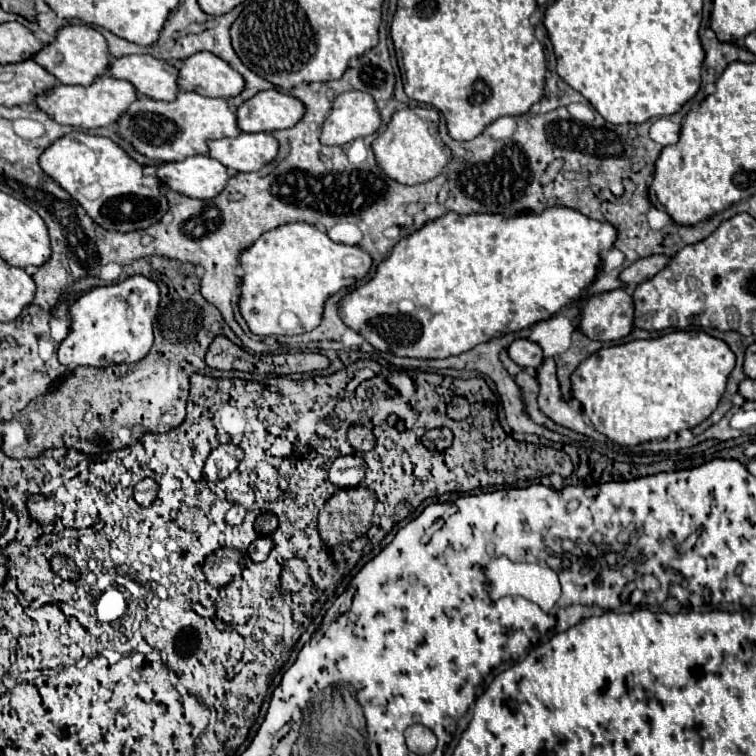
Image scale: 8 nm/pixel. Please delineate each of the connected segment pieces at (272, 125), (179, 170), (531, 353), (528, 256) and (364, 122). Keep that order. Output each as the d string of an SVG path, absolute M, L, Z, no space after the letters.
M263 90L237 108L237 124L243 132L273 132L295 126L305 108L303 104L279 90Z
M201 154L181 162L165 162L157 166L157 178L173 192L209 200L227 186L229 174L223 164L207 154Z
M517 338L513 340L513 344L507 348L509 358L519 364L521 368L539 368L543 362L543 354L541 348L525 338Z
M547 208L539 214L530 212L516 214L515 216L501 216L501 214L465 214L465 216L457 216L455 212L447 212L445 216L439 216L435 220L429 220L429 224L423 224L419 230L415 230L413 234L401 238L393 250L389 252L389 256L385 260L381 260L381 264L377 266L373 278L369 282L365 282L363 286L347 292L341 298L341 320L345 320L345 326L355 330L357 334L361 334L377 352L391 352L395 356L407 356L407 358L447 358L447 356L457 356L461 352L471 350L475 344L479 342L487 342L491 338L503 336L507 332L517 332L523 328L533 326L535 322L541 322L553 314L557 314L563 306L567 306L573 298L577 298L593 280L595 274L599 270L599 254L603 250L609 250L613 246L617 238L617 232L611 224L603 224L597 220L591 220L587 216L583 216L577 210L571 208Z
M343 92L339 94L335 100L333 100L333 106L331 106L331 114L325 118L325 124L321 128L321 142L323 144L335 144L335 146L343 146L355 138L363 138L363 136L369 136L373 134L381 124L381 118L379 118L379 112L377 112L377 106L375 106L375 100L365 94L365 92Z

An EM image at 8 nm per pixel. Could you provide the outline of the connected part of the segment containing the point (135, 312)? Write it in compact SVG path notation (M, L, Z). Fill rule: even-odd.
M135 274L123 282L97 286L83 292L69 306L69 334L59 344L57 356L63 366L111 366L139 362L153 344L153 318L159 306L159 288L147 276Z

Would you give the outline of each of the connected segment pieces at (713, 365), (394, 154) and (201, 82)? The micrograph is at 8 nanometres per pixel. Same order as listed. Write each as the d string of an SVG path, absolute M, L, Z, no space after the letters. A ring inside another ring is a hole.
M675 330L659 338L631 340L597 350L577 366L577 372L573 372L571 396L581 402L583 412L597 432L621 446L637 446L649 440L663 440L671 432L693 428L703 422L717 408L733 366L735 354L723 340L713 338L703 330Z
M403 108L397 110L387 128L375 138L371 150L377 166L399 184L421 184L441 174L451 160L451 150L439 138L439 114L435 108Z
M197 52L179 66L177 86L203 96L231 98L243 90L243 78L211 52Z

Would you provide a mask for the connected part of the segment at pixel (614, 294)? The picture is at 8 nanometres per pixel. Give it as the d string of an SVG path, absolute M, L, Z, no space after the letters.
M623 288L591 296L585 302L581 312L583 312L583 318L579 318L579 322L577 322L577 330L591 340L599 340L599 342L619 340L619 338L627 336L633 328L633 300Z

